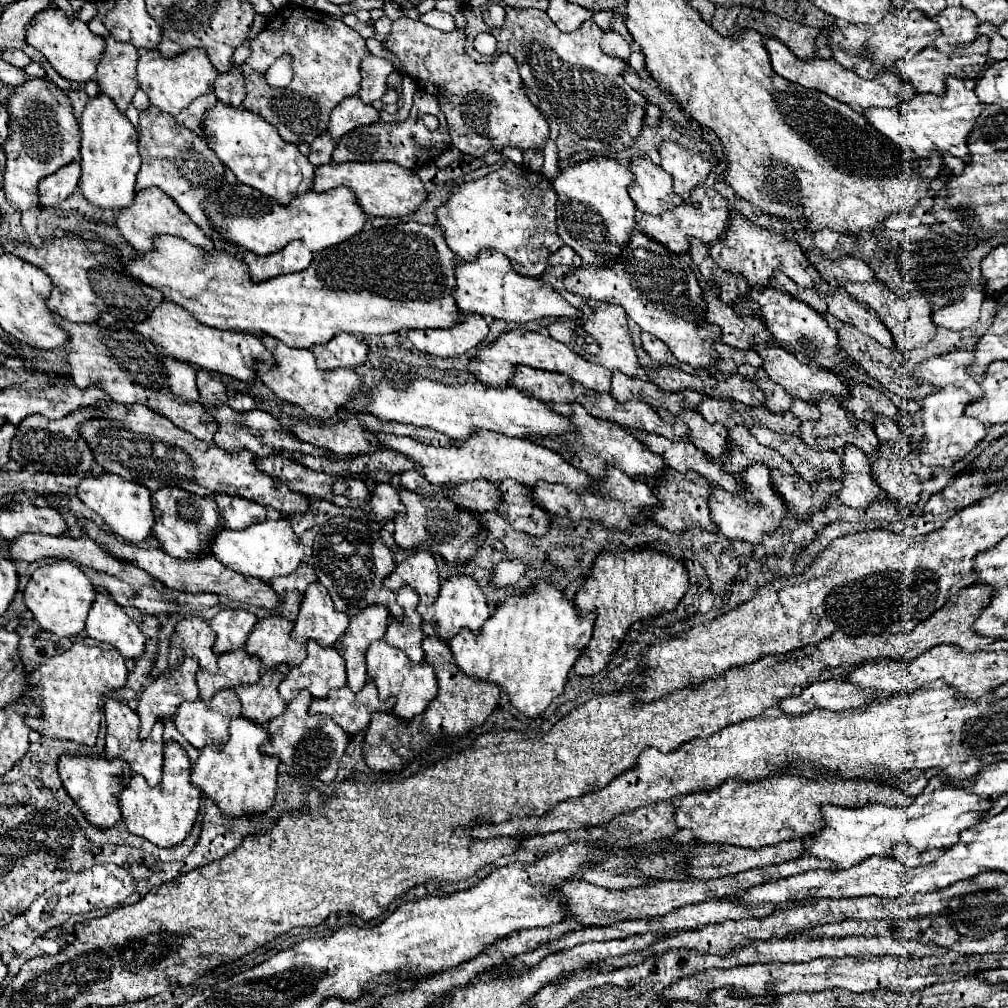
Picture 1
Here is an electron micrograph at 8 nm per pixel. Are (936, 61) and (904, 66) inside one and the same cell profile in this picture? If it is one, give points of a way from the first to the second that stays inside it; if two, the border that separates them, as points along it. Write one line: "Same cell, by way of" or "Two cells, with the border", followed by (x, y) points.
Same cell, by way of (927, 64)

